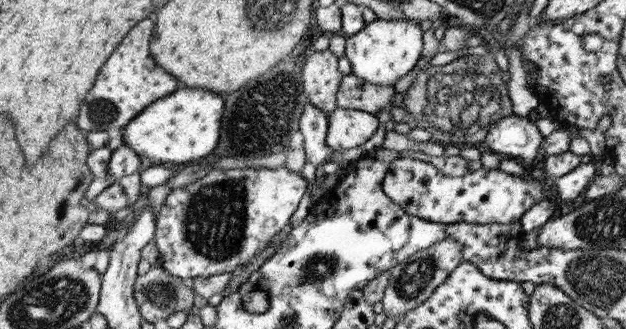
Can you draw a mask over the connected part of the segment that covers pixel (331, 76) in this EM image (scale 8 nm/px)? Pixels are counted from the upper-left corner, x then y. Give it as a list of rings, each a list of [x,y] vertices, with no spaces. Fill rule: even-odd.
[[[329,49],[315,51],[302,69],[303,90],[310,104],[326,113],[333,112],[338,107],[337,90],[344,76],[338,68],[339,60]]]

